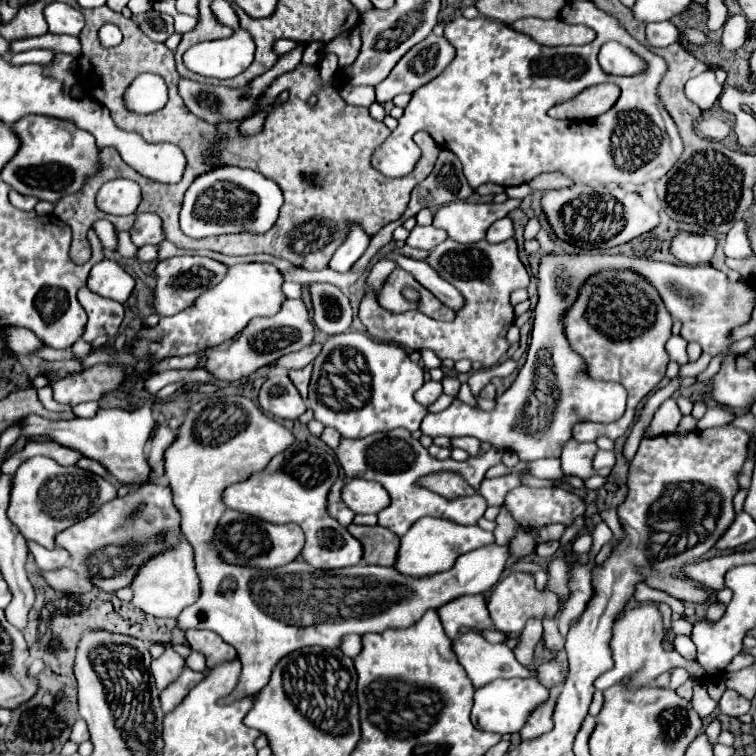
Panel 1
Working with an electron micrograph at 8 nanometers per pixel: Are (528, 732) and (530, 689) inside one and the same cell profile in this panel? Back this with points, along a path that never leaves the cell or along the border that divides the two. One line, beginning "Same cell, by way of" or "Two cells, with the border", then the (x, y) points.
Two cells, with the border (519, 733), (521, 728), (527, 723), (528, 717), (537, 708), (540, 708), (550, 700), (549, 689)

